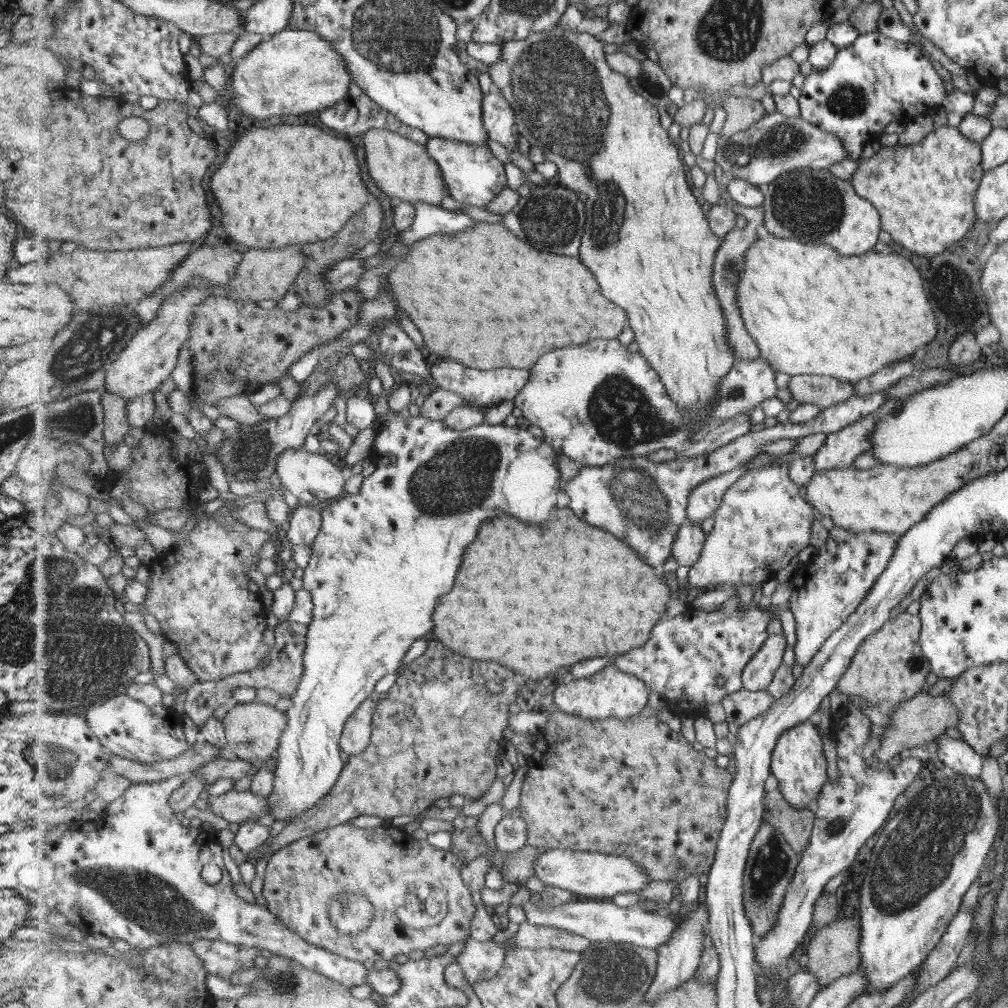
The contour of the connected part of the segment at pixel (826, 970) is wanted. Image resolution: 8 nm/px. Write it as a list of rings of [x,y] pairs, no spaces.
[[[842,917],[823,928],[815,930],[814,933],[815,935],[808,943],[804,954],[804,969],[811,971],[811,973],[815,974],[815,977],[819,978],[819,981],[821,981],[821,988],[835,982],[835,980],[842,976],[855,972],[861,966],[862,956],[861,951],[859,951],[862,944],[861,918],[857,920],[857,918]]]

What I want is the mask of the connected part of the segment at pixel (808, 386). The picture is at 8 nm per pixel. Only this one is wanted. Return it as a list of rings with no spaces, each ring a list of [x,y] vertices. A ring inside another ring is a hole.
[[[795,375],[790,377],[788,389],[794,399],[803,404],[817,404],[821,410],[825,410],[830,406],[845,402],[850,396],[855,394],[855,384],[853,382],[845,382],[839,378],[830,377],[829,375]]]

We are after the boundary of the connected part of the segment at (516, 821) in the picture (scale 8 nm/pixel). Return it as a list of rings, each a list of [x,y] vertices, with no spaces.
[[[517,812],[504,813],[495,827],[494,840],[503,855],[523,848],[529,842],[526,820]]]

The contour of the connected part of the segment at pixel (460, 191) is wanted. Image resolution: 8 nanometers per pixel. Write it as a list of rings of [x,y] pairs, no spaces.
[[[430,138],[426,148],[430,156],[440,164],[447,185],[450,187],[451,197],[461,205],[487,209],[491,200],[508,188],[504,164],[499,162],[486,146],[471,145],[445,138]]]

